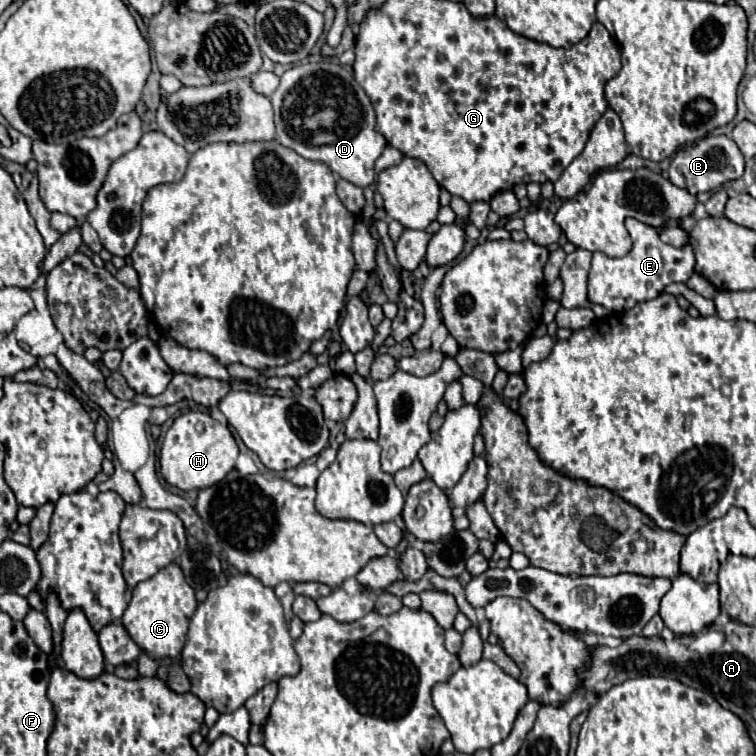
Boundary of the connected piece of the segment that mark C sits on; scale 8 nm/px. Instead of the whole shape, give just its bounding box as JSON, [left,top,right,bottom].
[122,563,198,659]

